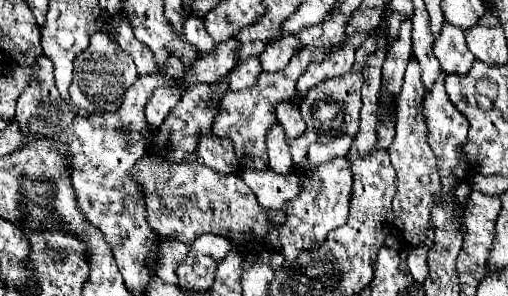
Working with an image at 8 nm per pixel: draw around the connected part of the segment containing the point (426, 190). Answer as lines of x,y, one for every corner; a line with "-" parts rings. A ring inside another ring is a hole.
411,60
405,72
405,84
397,96
397,126
393,144
387,148
393,168
397,172
397,194
393,198
393,224
401,232
407,246
417,246
427,240
427,234
435,232
429,224
429,210
435,198
441,194
441,178
437,172
437,156
427,142
425,116
421,114
421,98
425,96
425,86
421,84
421,70
417,60

